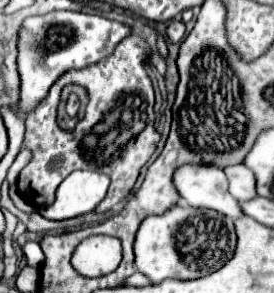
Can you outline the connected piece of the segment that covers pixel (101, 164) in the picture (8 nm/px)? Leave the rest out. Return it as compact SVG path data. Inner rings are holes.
M130 35L120 44L116 44L114 52L100 62L64 72L48 96L38 104L34 114L26 118L26 138L24 144L32 150L30 164L20 172L18 190L20 194L34 206L50 206L54 202L54 192L60 182L74 170L98 170L110 176L108 198L102 202L100 210L112 210L114 204L124 200L138 176L142 166L152 158L160 134L154 128L154 90L152 80L144 70L149 45L137 36ZM66 84L86 86L90 102L86 106L86 116L76 124L74 132L64 132L56 122L56 104L60 98L60 90Z

